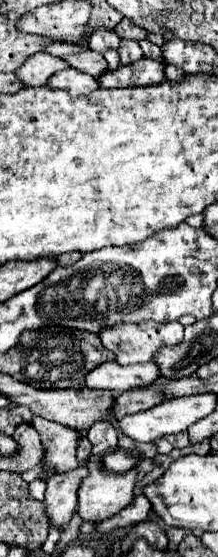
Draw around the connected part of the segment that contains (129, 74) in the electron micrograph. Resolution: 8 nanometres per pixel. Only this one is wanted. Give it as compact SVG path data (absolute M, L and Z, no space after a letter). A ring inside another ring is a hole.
M140 59L130 65L120 65L116 71L106 71L100 77L100 87L116 89L116 87L150 87L162 85L166 81L164 63L152 59Z

